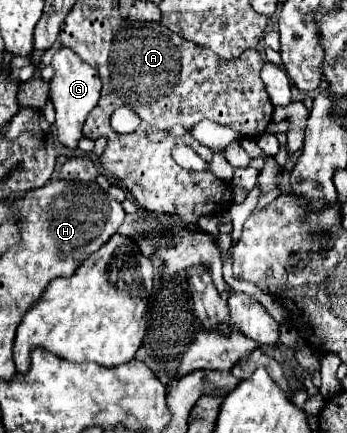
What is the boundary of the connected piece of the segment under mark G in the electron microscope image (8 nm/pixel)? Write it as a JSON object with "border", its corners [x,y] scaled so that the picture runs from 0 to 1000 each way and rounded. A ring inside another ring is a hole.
{"border":[[[176,104],[147,141],[147,155],[159,164],[147,192],[141,192],[141,224],[159,242],[159,261],[164,261],[164,279],[159,279],[159,298],[164,298],[164,316],[187,339],[216,344],[222,326],[233,321],[233,298],[239,284],[251,275],[251,266],[280,247],[285,233],[285,215],[291,215],[291,182],[280,173],[280,164],[245,145],[210,113]]]}

